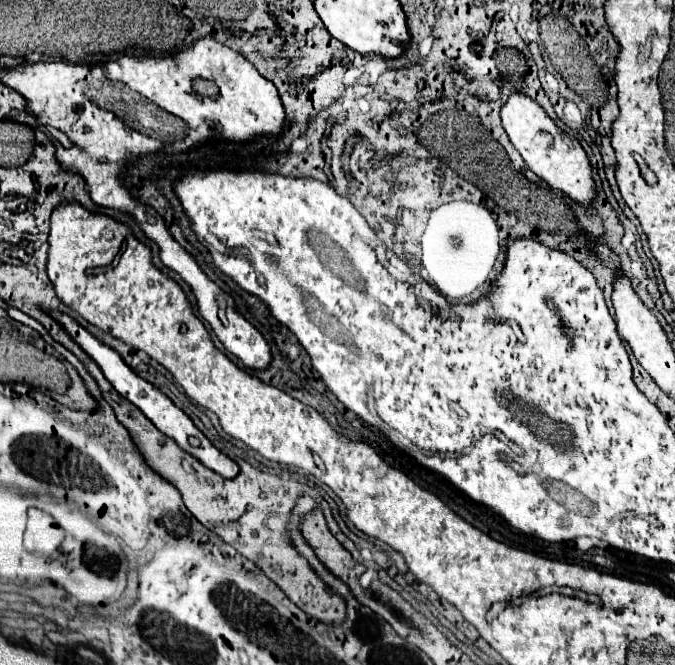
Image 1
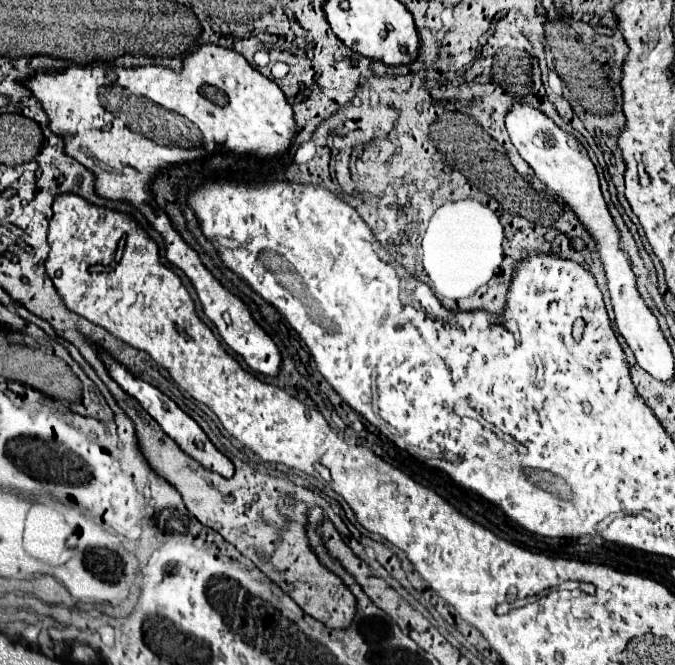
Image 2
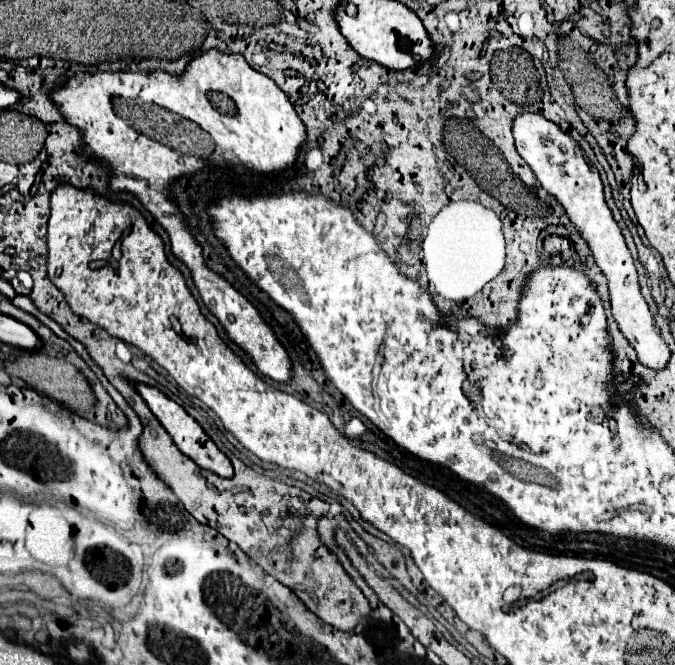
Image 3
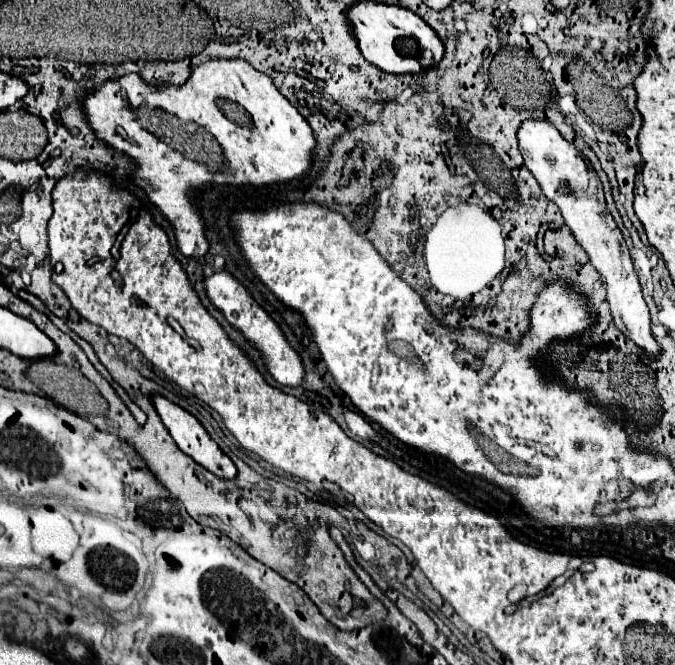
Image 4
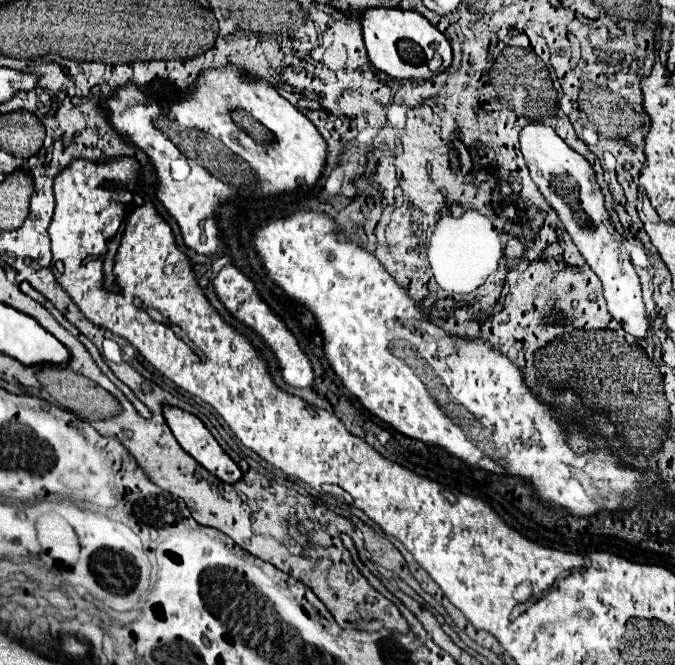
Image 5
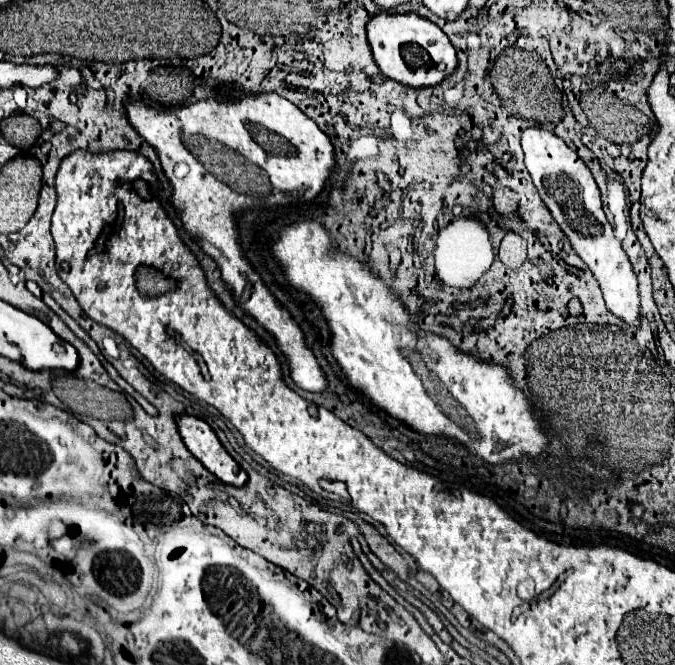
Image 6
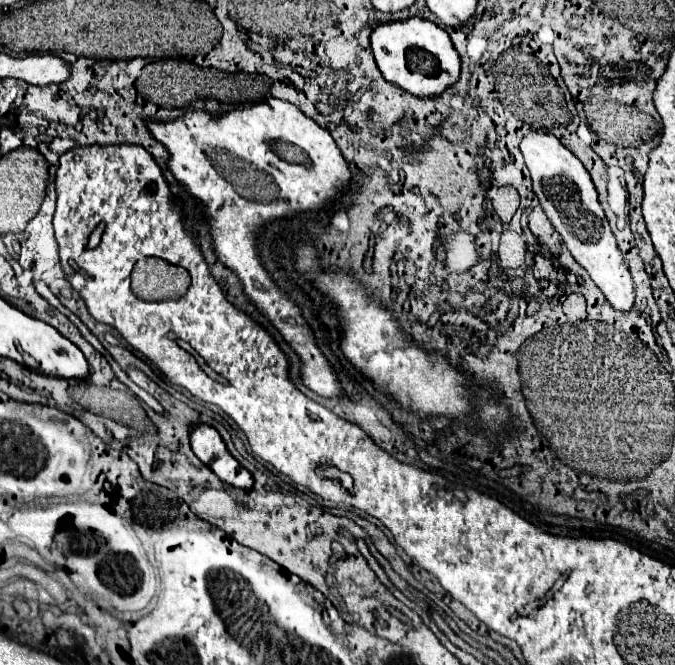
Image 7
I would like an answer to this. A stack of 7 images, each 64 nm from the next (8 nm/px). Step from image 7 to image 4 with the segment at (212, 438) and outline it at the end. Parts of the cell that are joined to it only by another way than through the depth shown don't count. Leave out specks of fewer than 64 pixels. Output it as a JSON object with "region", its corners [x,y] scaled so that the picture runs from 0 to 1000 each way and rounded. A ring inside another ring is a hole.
{"region":[[[237,592],[225,595],[225,608],[228,608],[228,614],[231,614],[237,632],[240,632],[243,641],[249,644],[252,656],[258,659],[261,671],[264,671],[273,683],[279,683],[290,698],[302,701],[305,707],[311,707],[311,710],[320,713],[323,719],[347,719],[347,716],[350,716],[350,701],[347,701],[347,695],[323,674],[323,668],[308,656],[308,650],[302,647],[302,641],[299,641],[281,620],[276,620],[273,614],[261,611],[258,605],[246,602],[246,598],[237,595]]]}

